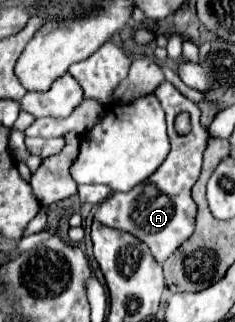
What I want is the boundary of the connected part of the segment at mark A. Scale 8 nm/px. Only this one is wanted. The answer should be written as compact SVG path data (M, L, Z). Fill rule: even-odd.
M161 82L157 86L157 92L153 92L165 114L167 114L167 130L171 140L171 152L165 158L165 162L149 176L147 182L137 184L131 192L113 192L105 202L99 204L97 220L105 226L119 228L125 232L135 234L139 240L147 242L151 248L151 254L159 264L163 264L191 234L195 228L195 216L197 216L197 204L191 198L191 188L197 182L201 174L201 160L207 146L207 128L201 124L201 112L199 106L191 100L187 100L171 82ZM179 112L191 114L191 132L187 136L179 136L173 130L175 116Z

